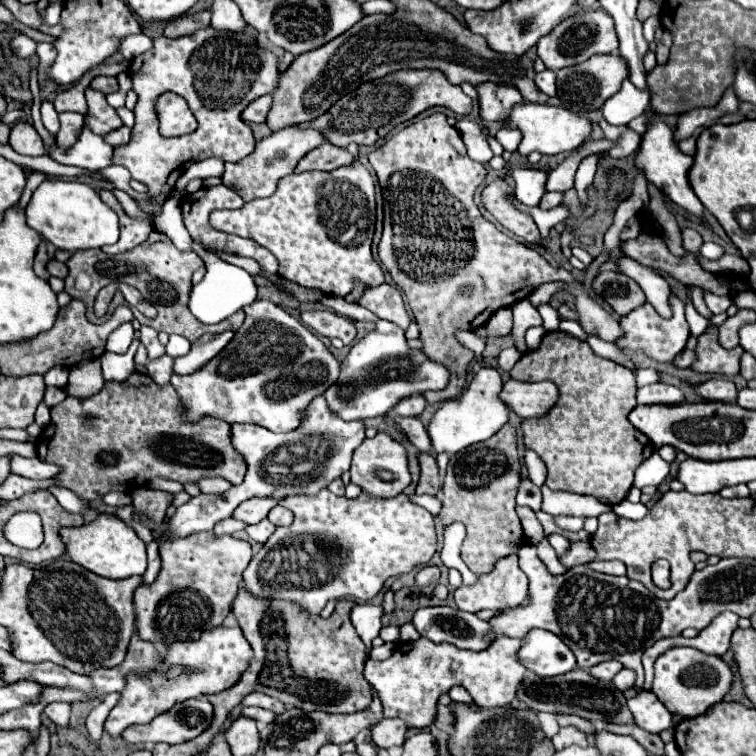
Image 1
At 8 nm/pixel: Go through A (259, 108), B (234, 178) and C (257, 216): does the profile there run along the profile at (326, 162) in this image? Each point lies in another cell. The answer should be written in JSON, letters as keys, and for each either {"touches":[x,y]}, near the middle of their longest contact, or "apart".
{"A":"apart","B":{"touches":[306,154]},"C":{"touches":[330,170]}}

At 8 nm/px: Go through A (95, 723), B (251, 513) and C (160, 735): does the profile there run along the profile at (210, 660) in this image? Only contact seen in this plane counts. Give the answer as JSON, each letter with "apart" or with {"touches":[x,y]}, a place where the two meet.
{"A":{"touches":[110,711]},"B":"apart","C":{"touches":[154,716]}}

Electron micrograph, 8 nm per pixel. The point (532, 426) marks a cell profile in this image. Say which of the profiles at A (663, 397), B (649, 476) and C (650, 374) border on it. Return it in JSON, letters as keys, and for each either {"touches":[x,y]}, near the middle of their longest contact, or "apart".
{"A":{"touches":[635,397]},"B":{"touches":[639,465]},"C":{"touches":[635,381]}}

